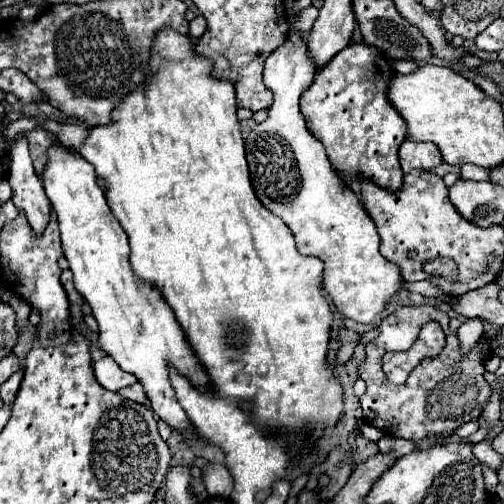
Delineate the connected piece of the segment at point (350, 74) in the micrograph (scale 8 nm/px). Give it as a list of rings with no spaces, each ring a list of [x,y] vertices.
[[[357,42],[319,68],[313,84],[301,96],[307,126],[323,142],[333,168],[349,180],[359,172],[387,190],[397,190],[403,184],[397,150],[407,136],[405,120],[387,98],[393,78],[393,64],[377,48]]]

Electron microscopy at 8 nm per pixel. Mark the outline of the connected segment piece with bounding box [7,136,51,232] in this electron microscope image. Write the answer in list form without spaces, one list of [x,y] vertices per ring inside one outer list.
[[[17,136],[15,144],[11,146],[11,168],[7,180],[13,188],[15,206],[27,212],[27,220],[35,232],[43,232],[51,204],[45,196],[41,178],[33,168],[25,136]]]

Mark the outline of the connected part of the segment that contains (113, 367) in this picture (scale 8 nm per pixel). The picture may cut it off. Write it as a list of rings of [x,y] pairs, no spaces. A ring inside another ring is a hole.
[[[105,356],[101,360],[97,360],[93,364],[93,370],[95,370],[95,376],[99,380],[99,384],[111,392],[119,392],[131,384],[137,382],[137,378],[129,372],[123,372],[119,368],[119,364],[111,358],[111,356]]]

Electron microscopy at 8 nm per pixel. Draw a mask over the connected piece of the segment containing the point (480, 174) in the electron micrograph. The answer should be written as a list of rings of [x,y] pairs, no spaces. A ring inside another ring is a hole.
[[[463,164],[459,168],[459,176],[469,178],[469,180],[489,180],[489,172],[479,166],[473,166],[473,164]]]

